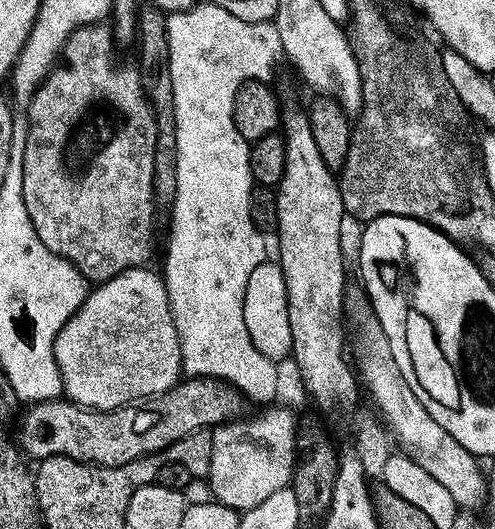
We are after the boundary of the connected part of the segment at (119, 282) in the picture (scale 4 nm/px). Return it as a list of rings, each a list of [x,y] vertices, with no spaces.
[[[150,269],[125,271],[116,277],[112,277],[107,283],[97,284],[87,294],[86,299],[80,305],[80,309],[76,309],[74,316],[66,322],[64,329],[60,329],[54,345],[60,345],[60,366],[58,368],[60,369],[60,377],[62,378],[62,390],[69,402],[79,403],[81,407],[89,407],[91,411],[111,411],[117,407],[124,407],[128,403],[142,401],[147,397],[164,393],[168,388],[179,382],[180,376],[184,371],[182,365],[182,341],[180,332],[178,332],[174,324],[174,314],[170,308],[172,295],[168,290],[168,283],[166,287],[165,281],[156,272],[146,270]]]

